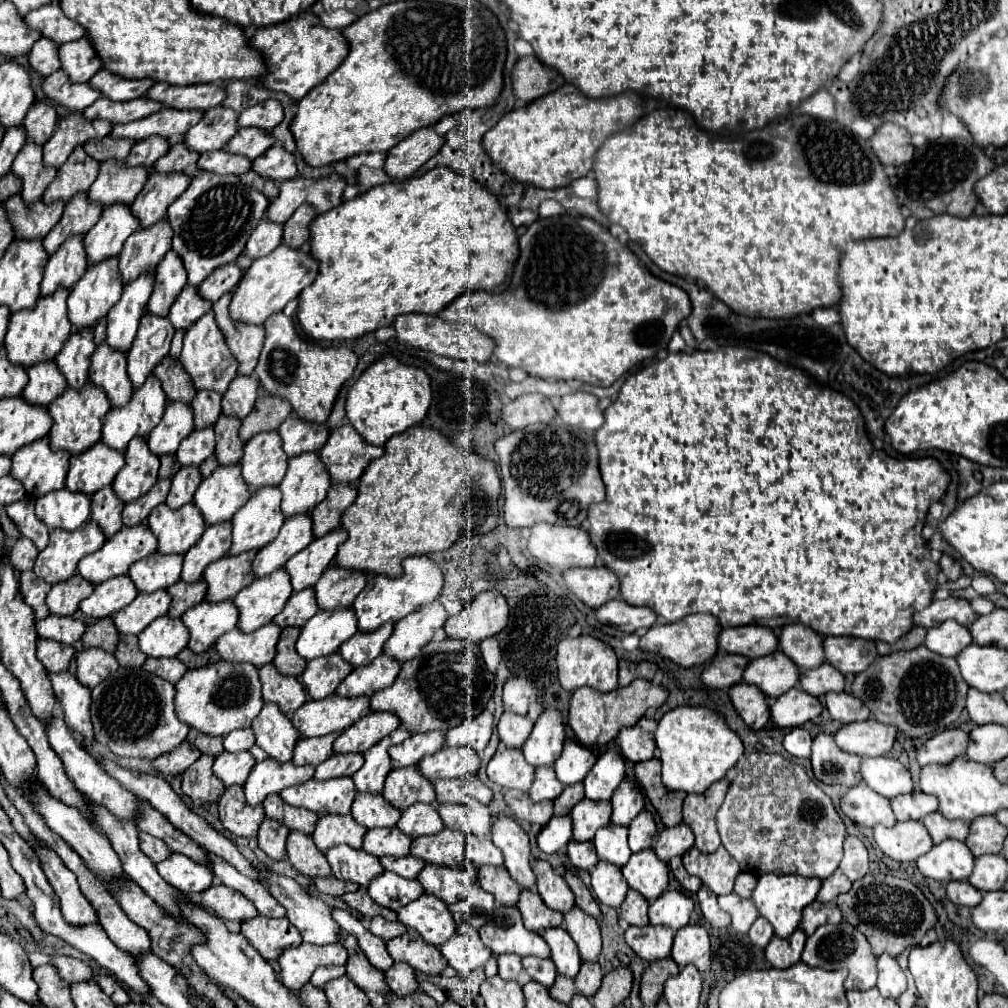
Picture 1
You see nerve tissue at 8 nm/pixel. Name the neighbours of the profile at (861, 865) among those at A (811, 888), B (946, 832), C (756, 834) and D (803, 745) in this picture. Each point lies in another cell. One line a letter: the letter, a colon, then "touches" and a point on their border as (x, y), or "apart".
A: apart
B: apart
C: touches (842, 851)
D: apart

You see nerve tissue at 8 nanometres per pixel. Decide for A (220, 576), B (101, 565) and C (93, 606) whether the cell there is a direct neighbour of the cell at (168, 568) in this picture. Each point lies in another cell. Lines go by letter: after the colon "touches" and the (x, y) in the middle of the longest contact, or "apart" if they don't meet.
A: apart
B: touches (140, 559)
C: touches (133, 583)

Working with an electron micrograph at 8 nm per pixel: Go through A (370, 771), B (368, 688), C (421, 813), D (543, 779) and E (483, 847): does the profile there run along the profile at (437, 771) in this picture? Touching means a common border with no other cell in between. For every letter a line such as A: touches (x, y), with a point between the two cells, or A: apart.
A: apart
B: apart
C: apart
D: apart
E: apart

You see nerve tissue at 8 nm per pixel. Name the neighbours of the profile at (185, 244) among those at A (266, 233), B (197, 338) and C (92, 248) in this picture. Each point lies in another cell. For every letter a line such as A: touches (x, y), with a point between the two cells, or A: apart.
A: touches (250, 234)
B: apart
C: apart

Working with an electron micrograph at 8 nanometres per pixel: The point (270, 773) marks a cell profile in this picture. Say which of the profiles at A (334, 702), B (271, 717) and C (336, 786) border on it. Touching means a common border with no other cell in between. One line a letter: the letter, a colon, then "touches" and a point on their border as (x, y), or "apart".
A: apart
B: touches (278, 760)
C: touches (296, 784)

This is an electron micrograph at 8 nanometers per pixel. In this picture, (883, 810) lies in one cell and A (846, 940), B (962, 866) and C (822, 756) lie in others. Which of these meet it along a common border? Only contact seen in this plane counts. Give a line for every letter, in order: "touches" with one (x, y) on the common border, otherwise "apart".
A: apart
B: apart
C: touches (854, 786)

